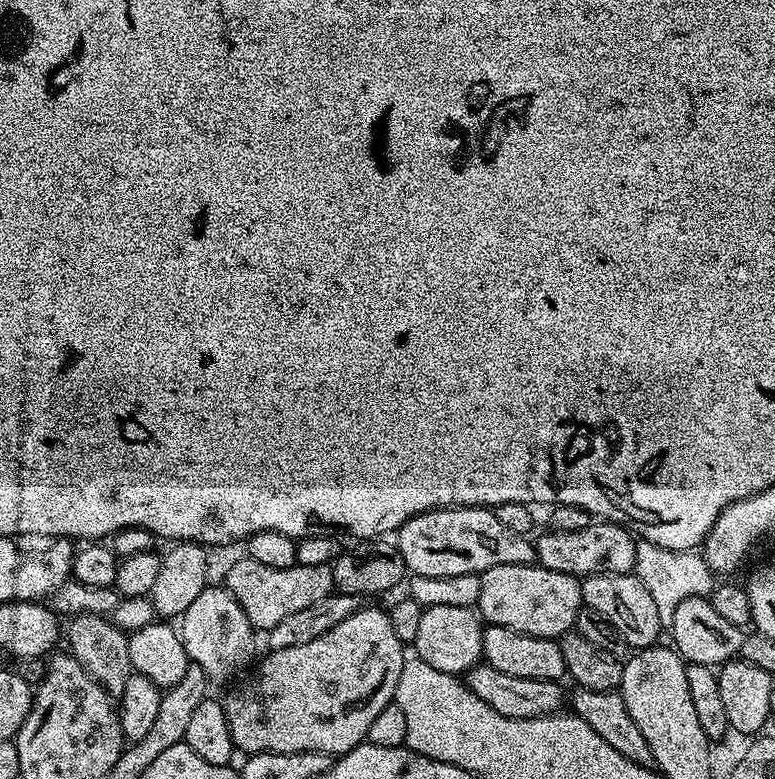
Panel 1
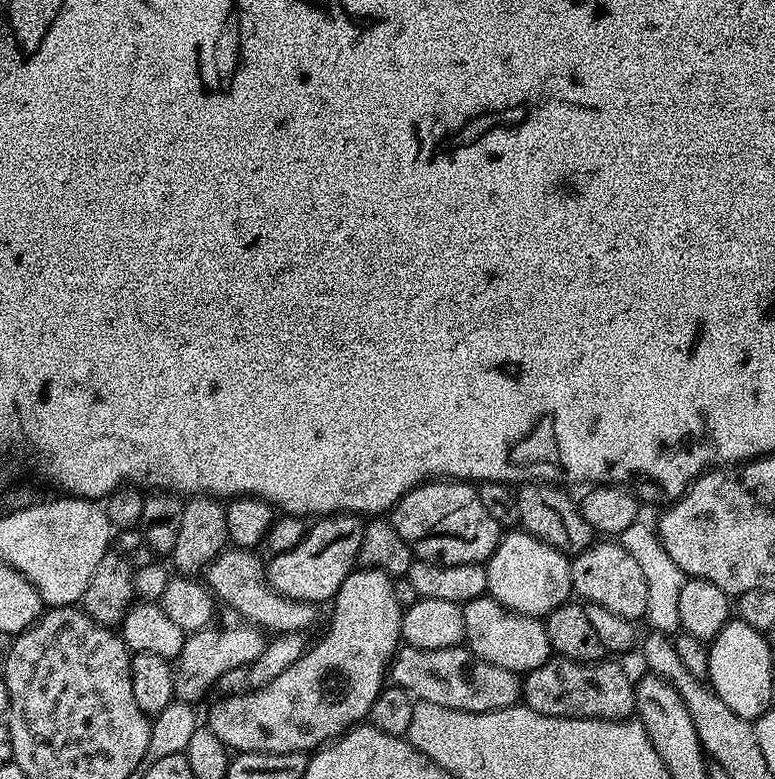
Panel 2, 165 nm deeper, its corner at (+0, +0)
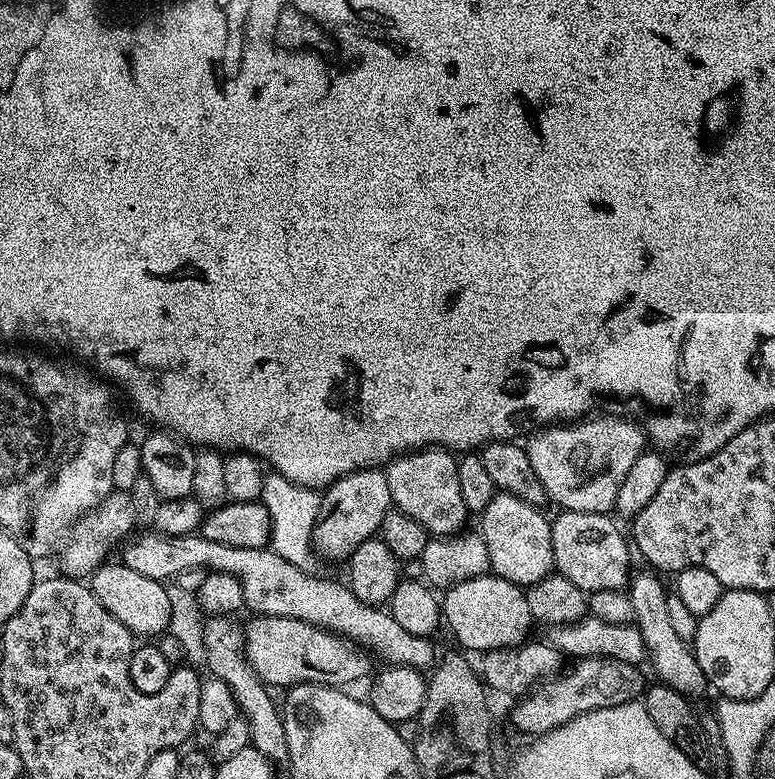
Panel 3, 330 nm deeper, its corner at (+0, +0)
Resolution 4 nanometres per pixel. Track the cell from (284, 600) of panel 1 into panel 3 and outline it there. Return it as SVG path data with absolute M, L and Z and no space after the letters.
M379 467L358 468L355 472L339 476L323 489L320 513L312 531L312 547L317 553L325 552L332 560L347 561L362 542L379 533L382 518L386 518L390 511L393 511L390 486Z

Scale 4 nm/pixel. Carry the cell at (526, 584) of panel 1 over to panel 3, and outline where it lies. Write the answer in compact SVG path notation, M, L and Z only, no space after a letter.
M497 491L496 496L486 506L486 510L479 513L478 525L486 542L486 550L490 550L491 575L506 578L506 582L514 582L521 586L527 586L538 582L542 578L553 575L556 563L554 562L554 546L552 545L552 520L540 513L537 505L526 502L509 492Z

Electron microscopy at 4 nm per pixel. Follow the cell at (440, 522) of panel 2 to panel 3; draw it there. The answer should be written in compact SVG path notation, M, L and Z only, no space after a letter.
M439 446L397 456L384 472L393 509L410 514L410 518L419 522L433 537L457 535L467 525L464 523L470 519L470 513L466 502L462 502L456 462L457 457L449 449Z

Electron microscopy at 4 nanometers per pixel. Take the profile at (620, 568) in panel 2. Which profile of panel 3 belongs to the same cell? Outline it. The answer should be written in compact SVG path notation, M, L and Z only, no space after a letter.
M564 510L559 514L560 517L552 520L555 571L570 578L570 582L574 582L574 586L578 586L586 594L598 590L627 589L630 579L630 544L625 533L624 536L620 533L619 526L615 524L617 521L611 515L602 512Z

